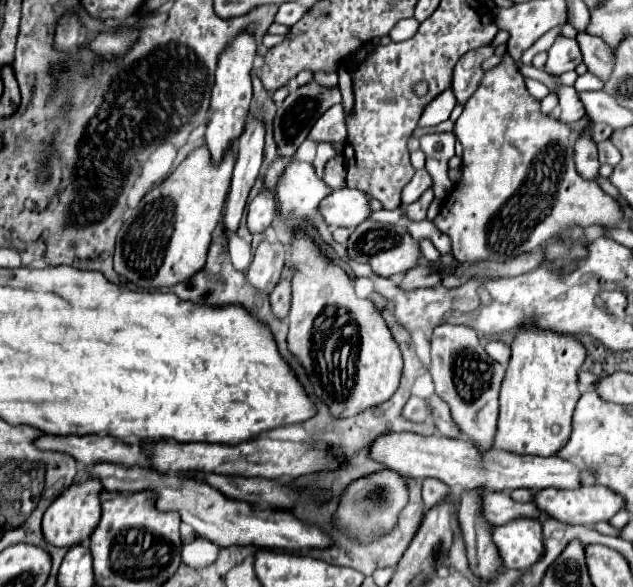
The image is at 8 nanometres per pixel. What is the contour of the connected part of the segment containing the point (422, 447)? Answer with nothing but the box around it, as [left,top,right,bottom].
[369,432,581,490]

